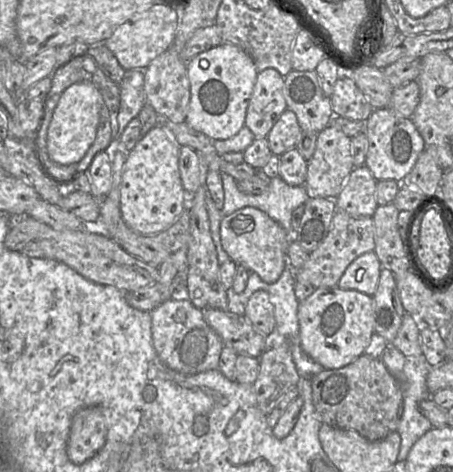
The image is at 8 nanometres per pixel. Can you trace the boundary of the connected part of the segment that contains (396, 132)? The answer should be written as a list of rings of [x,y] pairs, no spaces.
[[[389,108],[374,109],[366,120],[368,149],[365,166],[377,181],[402,182],[411,172],[426,145],[411,118],[397,115]]]

